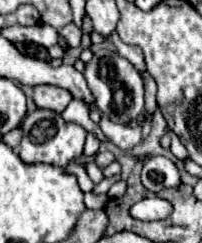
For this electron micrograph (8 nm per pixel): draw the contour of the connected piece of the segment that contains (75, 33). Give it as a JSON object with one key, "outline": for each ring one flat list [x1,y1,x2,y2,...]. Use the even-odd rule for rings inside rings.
{"outline":[[71,22,69,26,63,26,59,32,61,32,61,36,65,36,65,40,69,42,71,48,81,46,81,36,83,36,83,32,81,32,81,28,79,28,75,22]]}

